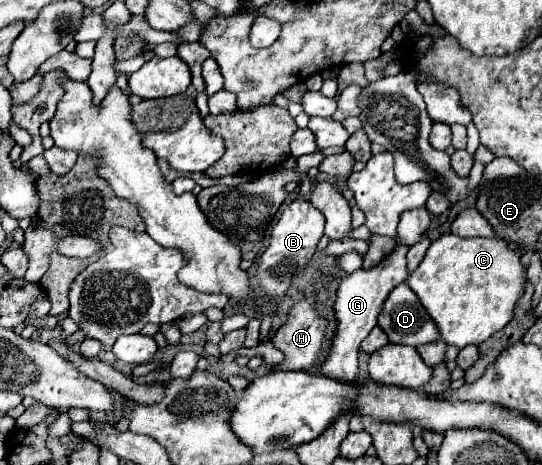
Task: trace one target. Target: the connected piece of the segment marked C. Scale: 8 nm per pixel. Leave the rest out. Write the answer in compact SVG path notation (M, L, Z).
M442 234L434 240L422 260L422 264L412 272L406 284L420 298L422 306L428 310L432 320L436 322L442 340L446 344L454 344L464 348L468 344L482 344L494 332L502 330L510 318L514 318L514 306L522 296L522 288L526 288L526 266L520 260L520 254L512 250L512 246L502 238L460 238L456 234Z

